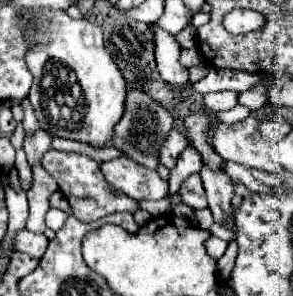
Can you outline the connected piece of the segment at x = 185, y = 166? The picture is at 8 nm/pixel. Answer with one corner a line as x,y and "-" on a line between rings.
185,149
185,151
179,155
175,167
171,169
171,175
169,175
171,187
179,187
189,175
199,173
201,165
203,165
203,163
201,163
201,155
199,155
195,149

